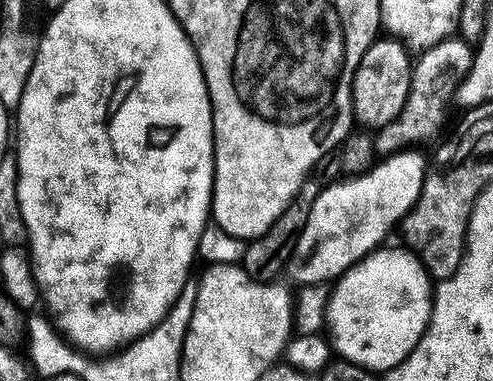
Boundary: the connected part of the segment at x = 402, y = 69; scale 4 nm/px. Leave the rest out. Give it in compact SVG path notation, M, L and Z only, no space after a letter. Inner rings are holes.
M378 38L363 54L353 75L353 118L362 129L387 126L403 110L411 86L411 56L400 40Z

